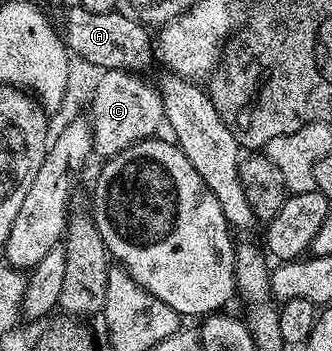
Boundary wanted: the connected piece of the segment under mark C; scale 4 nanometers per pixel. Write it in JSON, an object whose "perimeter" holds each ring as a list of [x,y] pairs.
{"perimeter":[[[111,68],[100,73],[97,85],[93,88],[93,116],[91,115],[91,127],[93,130],[93,152],[108,158],[119,154],[127,146],[131,146],[137,140],[147,140],[158,135],[157,127],[165,124],[165,111],[161,101],[160,91],[153,88],[145,80],[140,80],[140,75],[124,72],[118,68]]]}

